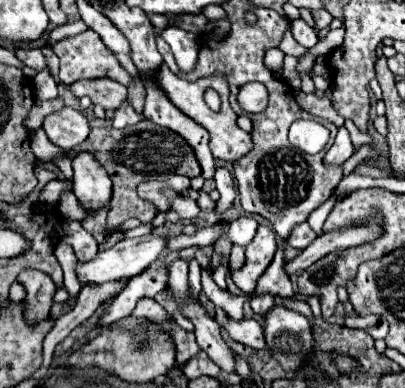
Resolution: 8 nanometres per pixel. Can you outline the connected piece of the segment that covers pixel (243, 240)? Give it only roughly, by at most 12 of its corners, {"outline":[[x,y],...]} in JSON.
{"outline":[[240,216],[230,224],[230,242],[248,246],[258,222]]}

